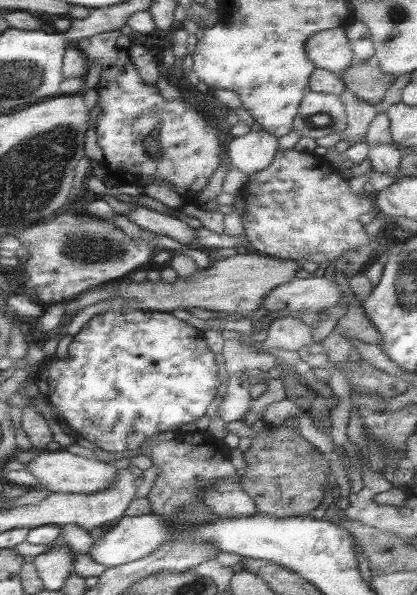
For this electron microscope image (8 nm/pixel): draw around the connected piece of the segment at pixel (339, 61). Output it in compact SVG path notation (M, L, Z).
M343 28L319 31L307 39L308 59L317 69L340 76L353 63L353 51Z

